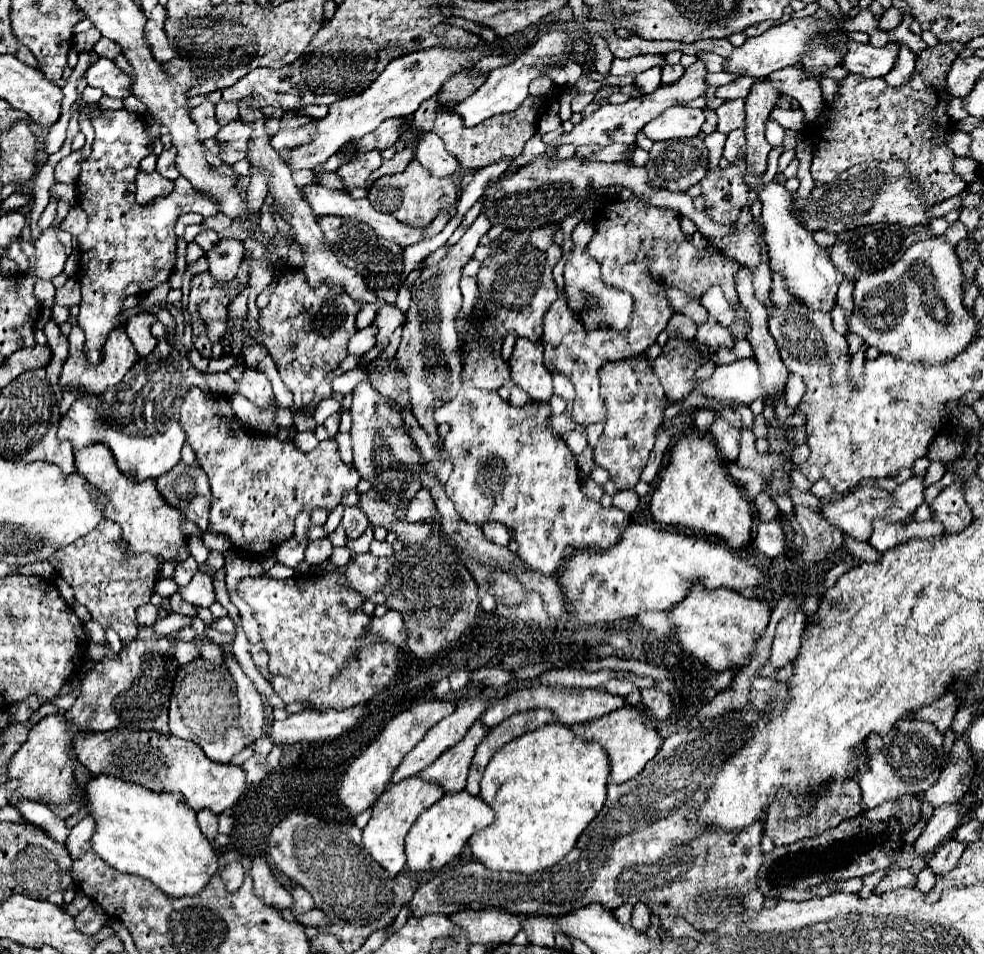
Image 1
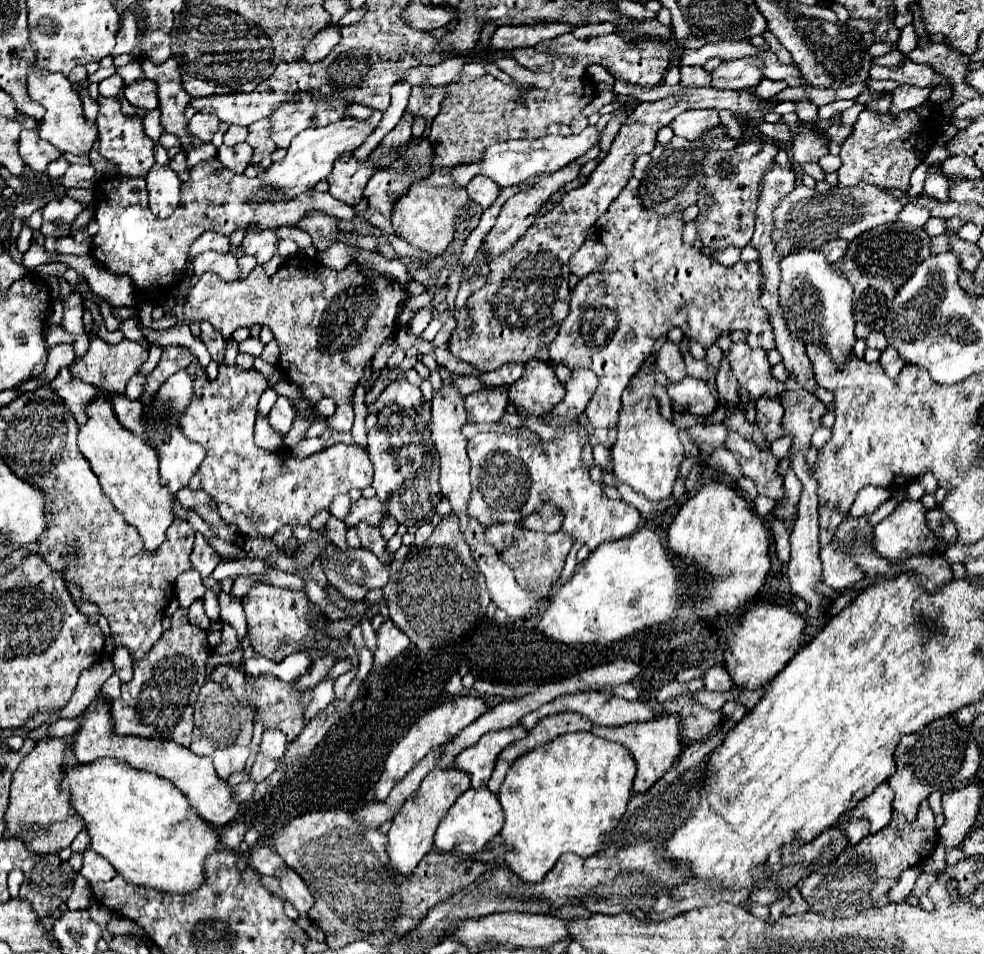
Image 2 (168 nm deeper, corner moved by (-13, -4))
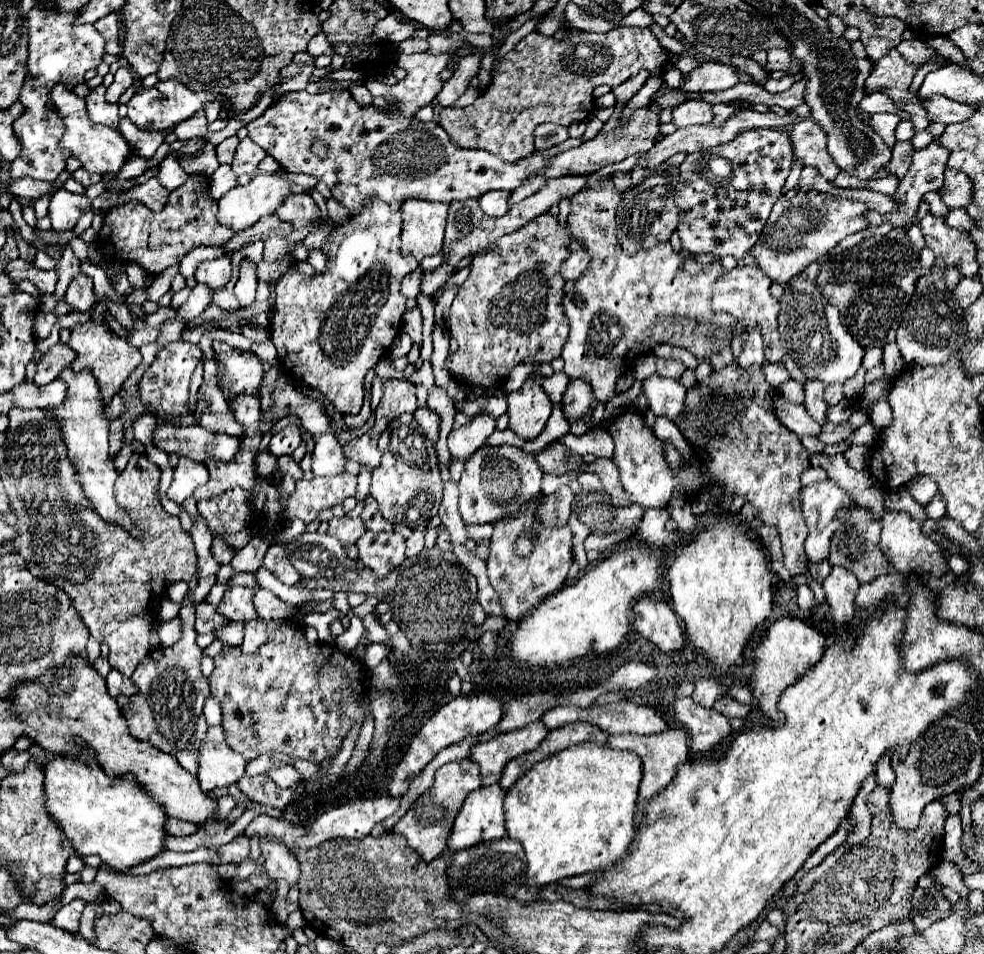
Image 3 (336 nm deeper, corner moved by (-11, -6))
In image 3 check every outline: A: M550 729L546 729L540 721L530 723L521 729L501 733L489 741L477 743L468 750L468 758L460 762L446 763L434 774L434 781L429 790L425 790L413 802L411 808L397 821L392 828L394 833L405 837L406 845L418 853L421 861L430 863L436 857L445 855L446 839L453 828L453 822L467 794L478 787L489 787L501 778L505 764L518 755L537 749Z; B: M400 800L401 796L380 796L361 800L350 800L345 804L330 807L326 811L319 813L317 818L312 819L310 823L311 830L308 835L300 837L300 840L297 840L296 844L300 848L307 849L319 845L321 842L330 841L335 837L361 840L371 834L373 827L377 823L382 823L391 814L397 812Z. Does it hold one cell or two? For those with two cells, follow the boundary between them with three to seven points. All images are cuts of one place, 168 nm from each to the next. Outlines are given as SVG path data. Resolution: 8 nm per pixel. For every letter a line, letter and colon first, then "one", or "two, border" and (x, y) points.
A: two, border (468, 759), (476, 764), (481, 785)
B: one

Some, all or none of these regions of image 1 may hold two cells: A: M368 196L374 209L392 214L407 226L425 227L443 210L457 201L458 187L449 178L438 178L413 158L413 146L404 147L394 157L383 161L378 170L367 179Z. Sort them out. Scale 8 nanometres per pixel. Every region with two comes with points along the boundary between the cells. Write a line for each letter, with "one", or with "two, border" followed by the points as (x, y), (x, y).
A: two, border (412, 157), (401, 171), (382, 174), (368, 188)

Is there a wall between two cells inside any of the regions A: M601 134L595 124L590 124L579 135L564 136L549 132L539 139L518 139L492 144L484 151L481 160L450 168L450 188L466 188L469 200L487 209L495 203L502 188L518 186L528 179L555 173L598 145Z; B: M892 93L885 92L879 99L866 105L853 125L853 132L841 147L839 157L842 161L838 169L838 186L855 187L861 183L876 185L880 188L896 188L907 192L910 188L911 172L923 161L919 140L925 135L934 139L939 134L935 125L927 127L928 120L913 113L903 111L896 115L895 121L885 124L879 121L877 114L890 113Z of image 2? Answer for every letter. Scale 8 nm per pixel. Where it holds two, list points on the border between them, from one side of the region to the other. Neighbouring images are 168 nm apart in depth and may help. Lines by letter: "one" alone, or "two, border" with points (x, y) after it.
A: two, border (466, 187), (478, 174), (487, 176), (502, 187)
B: one

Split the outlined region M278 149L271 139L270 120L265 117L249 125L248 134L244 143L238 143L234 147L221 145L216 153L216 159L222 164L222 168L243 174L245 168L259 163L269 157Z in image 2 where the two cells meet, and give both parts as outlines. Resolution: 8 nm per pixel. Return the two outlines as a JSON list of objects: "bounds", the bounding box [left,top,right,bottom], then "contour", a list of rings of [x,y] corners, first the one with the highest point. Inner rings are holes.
[{"bounds":[245,117,276,166],"contour":[[[265,117],[249,125],[245,142],[254,148],[254,156],[251,156],[250,164],[260,166],[259,163],[274,153],[276,147],[271,139],[270,120]]]},{"bounds":[216,143,254,174],"contour":[[[238,143],[234,147],[221,145],[216,153],[216,159],[222,164],[222,168],[236,173],[243,174],[245,168],[250,165],[251,156],[254,156],[254,148],[250,144]]]}]

